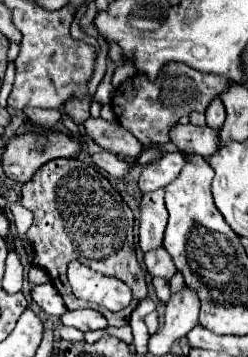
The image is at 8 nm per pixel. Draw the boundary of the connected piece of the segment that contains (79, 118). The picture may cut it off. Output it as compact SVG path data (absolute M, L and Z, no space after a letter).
M91 97L71 99L65 103L65 115L69 115L79 125L89 117L89 103L91 103Z

